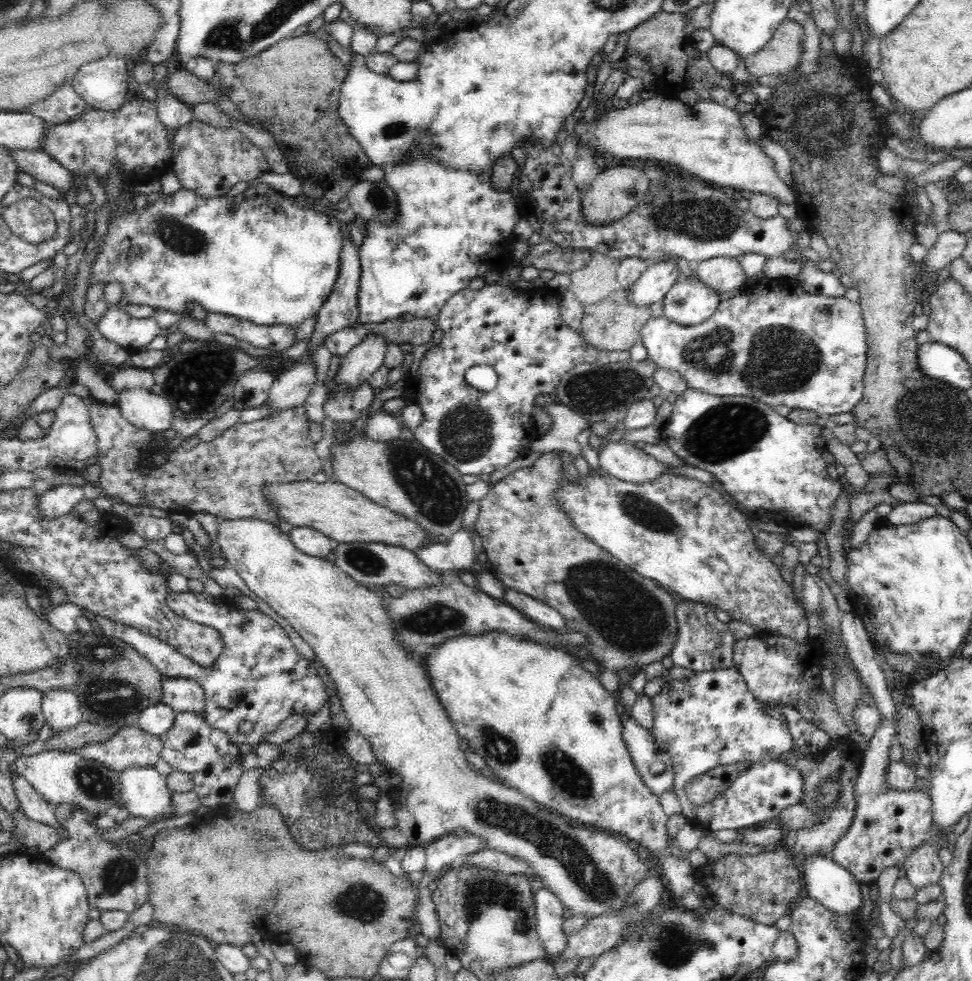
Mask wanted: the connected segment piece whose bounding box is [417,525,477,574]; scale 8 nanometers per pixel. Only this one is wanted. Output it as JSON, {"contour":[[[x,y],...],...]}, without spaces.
{"contour":[[[462,525],[447,542],[434,543],[417,552],[422,563],[440,574],[445,571],[465,572],[474,564],[476,554],[471,533]]]}

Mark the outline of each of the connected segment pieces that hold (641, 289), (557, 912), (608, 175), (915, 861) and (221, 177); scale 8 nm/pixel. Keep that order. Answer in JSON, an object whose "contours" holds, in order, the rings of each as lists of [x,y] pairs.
{"contours":[[[[674,262],[650,265],[629,290],[629,300],[636,306],[646,306],[663,300],[667,291],[678,280],[680,268]]],[[[546,887],[533,893],[537,920],[537,933],[546,945],[548,957],[556,957],[566,946],[566,935],[562,926],[562,905],[553,891]]],[[[614,166],[604,169],[589,186],[582,195],[584,221],[601,227],[604,223],[613,223],[615,219],[630,214],[645,198],[646,191],[649,190],[649,179],[642,169]]],[[[936,832],[929,836],[926,843],[916,847],[903,862],[906,878],[910,884],[917,889],[923,889],[932,885],[938,885],[941,881],[941,874],[945,868],[936,854]]],[[[195,118],[176,130],[171,159],[172,172],[176,174],[181,189],[192,190],[204,198],[223,197],[239,182],[248,183],[269,173],[264,154],[236,128],[212,128]]]]}

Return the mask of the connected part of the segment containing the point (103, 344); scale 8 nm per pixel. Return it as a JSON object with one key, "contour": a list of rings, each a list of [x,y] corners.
{"contour":[[[84,310],[83,314],[78,316],[77,326],[85,328],[94,337],[94,344],[90,348],[90,352],[96,355],[97,360],[120,366],[126,363],[131,357],[132,351],[125,349],[115,342],[106,340],[106,338],[102,338],[102,335],[95,327],[95,323],[86,317]]]}

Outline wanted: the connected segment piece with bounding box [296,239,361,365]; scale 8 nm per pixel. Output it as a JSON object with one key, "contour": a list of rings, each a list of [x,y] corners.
{"contour":[[[345,240],[340,255],[340,266],[338,278],[336,279],[334,290],[328,295],[326,302],[322,305],[316,318],[314,330],[309,335],[308,344],[304,353],[296,360],[304,365],[312,363],[314,350],[325,344],[326,339],[331,334],[350,328],[359,319],[358,291],[361,279],[361,261],[359,260],[359,249],[352,241]]]}

